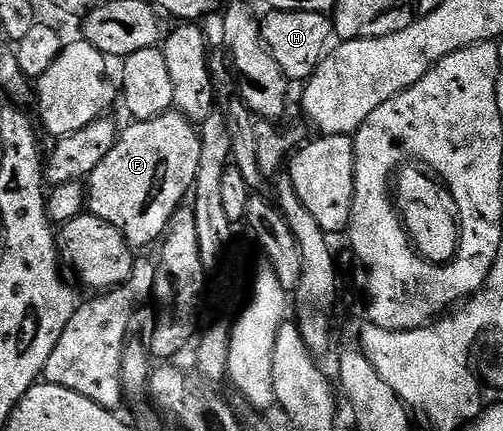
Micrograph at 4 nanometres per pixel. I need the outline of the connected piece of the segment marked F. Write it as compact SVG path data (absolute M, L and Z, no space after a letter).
M171 111L156 119L134 121L119 132L112 151L89 175L89 212L116 227L131 246L150 245L167 232L179 212L178 204L194 188L199 167L200 133L183 113Z

